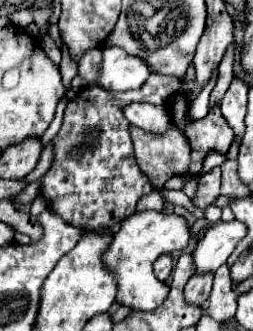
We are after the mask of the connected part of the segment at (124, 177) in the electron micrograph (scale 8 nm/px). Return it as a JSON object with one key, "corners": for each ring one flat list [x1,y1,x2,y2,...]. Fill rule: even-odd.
{"corners":[[151,75,141,89,123,91,119,95,111,95,101,87,83,87,65,109,63,125,55,135,55,161,49,173,43,177,43,195,51,209,59,211,63,219,71,219,75,227,83,229,101,229,113,227,117,221,127,219,136,212,137,201,143,195,155,191,151,179,143,175,139,169,131,139,129,139,129,123,121,113,121,107,133,101,159,101,165,103,167,97,177,93,181,87,181,79,167,77,167,75],[83,127,99,127,103,131,103,139,99,139,99,147,81,155,79,159,67,159,67,151,79,143,79,131]]}

